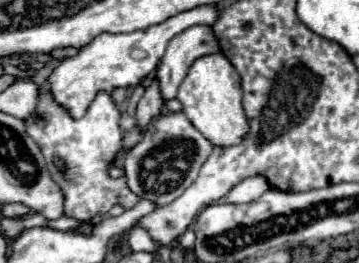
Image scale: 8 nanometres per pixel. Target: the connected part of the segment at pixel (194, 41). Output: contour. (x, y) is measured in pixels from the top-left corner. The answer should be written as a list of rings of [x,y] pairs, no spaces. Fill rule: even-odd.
[[[190,26],[182,34],[174,36],[156,70],[156,78],[162,86],[162,96],[166,100],[174,98],[178,84],[184,80],[192,62],[214,52],[220,52],[220,46],[210,26]]]

